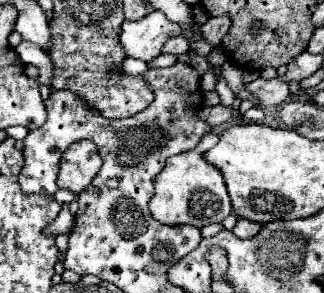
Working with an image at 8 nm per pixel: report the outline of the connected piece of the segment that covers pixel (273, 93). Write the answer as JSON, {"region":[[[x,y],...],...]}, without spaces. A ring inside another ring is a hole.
{"region":[[[258,77],[256,81],[248,83],[246,89],[252,91],[254,97],[260,99],[262,107],[276,107],[276,105],[284,103],[290,97],[288,83],[280,81],[280,77],[276,77],[276,79],[262,79],[262,77]]]}

